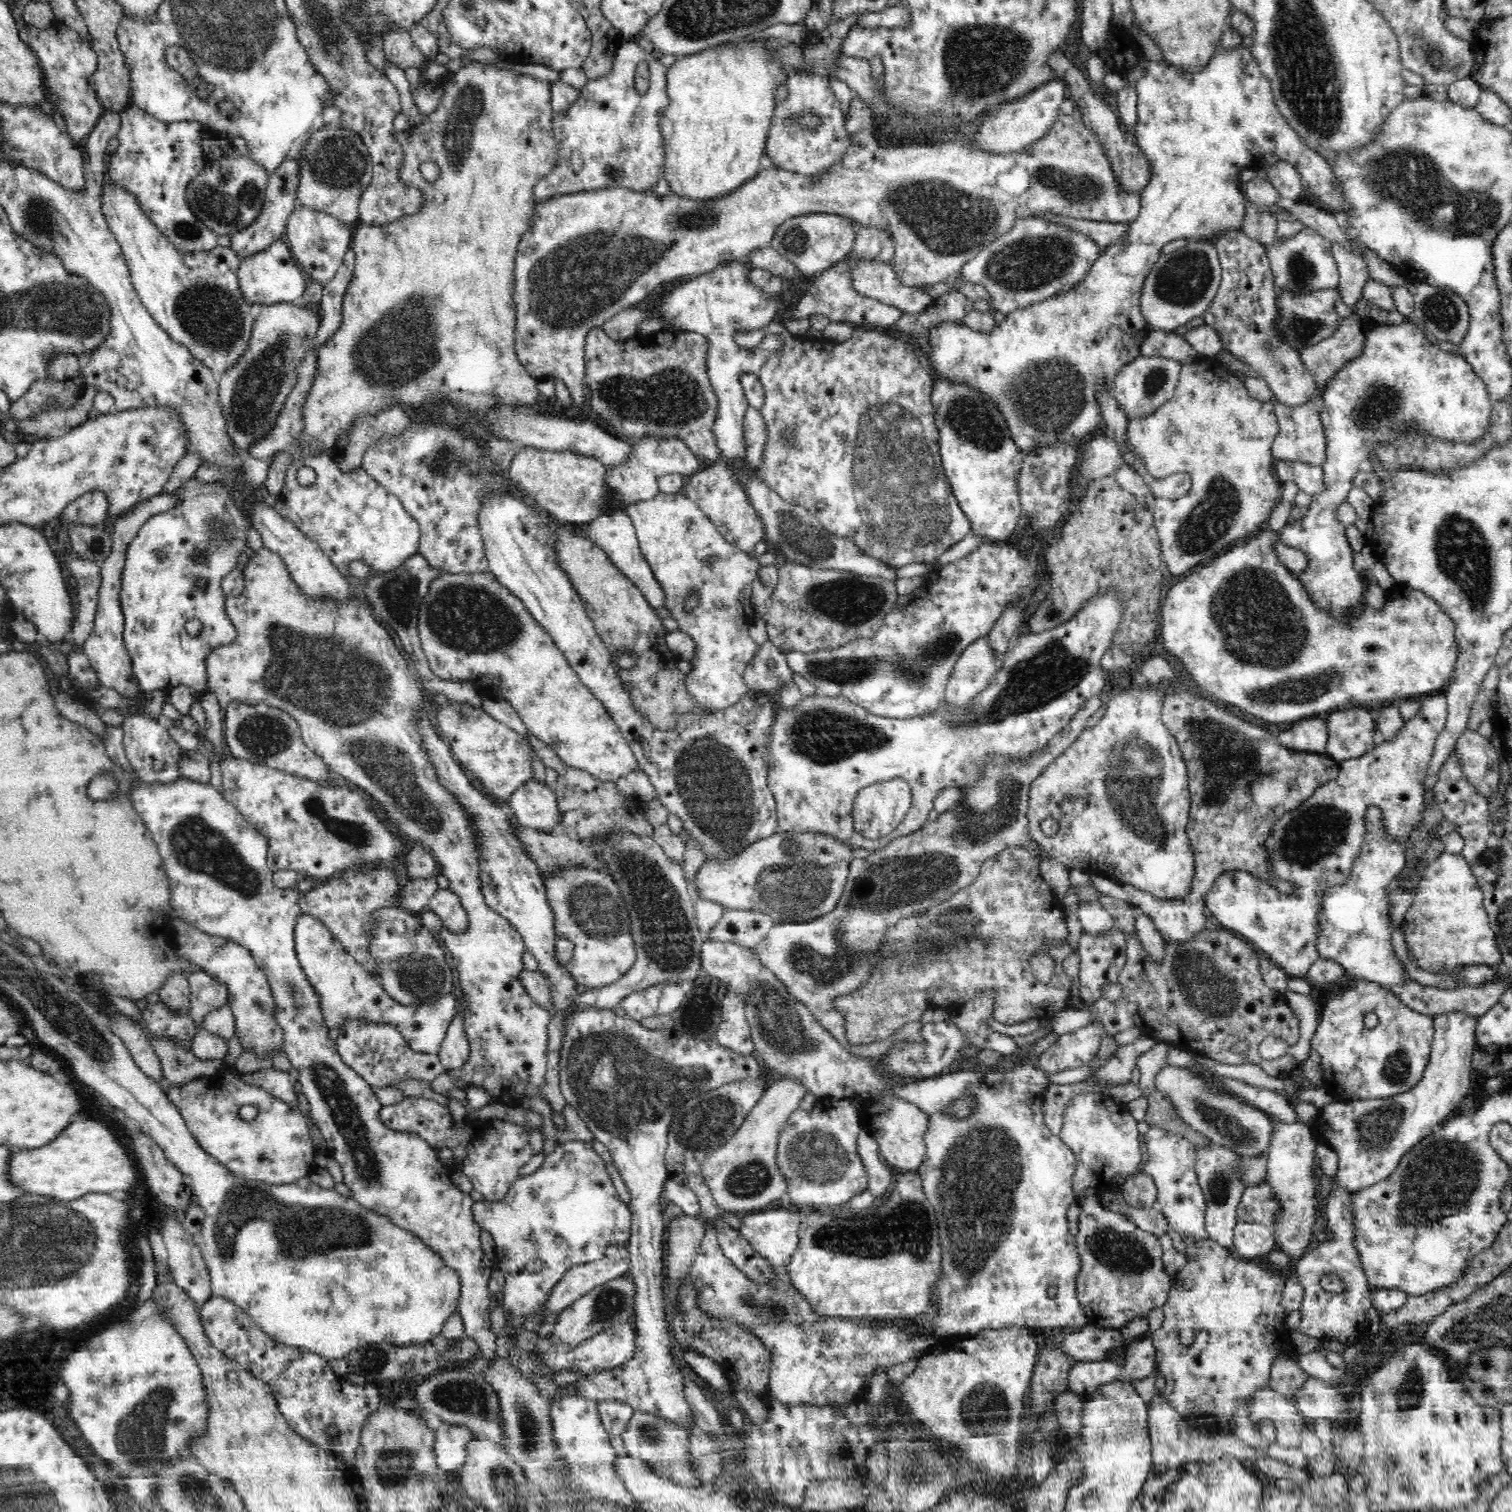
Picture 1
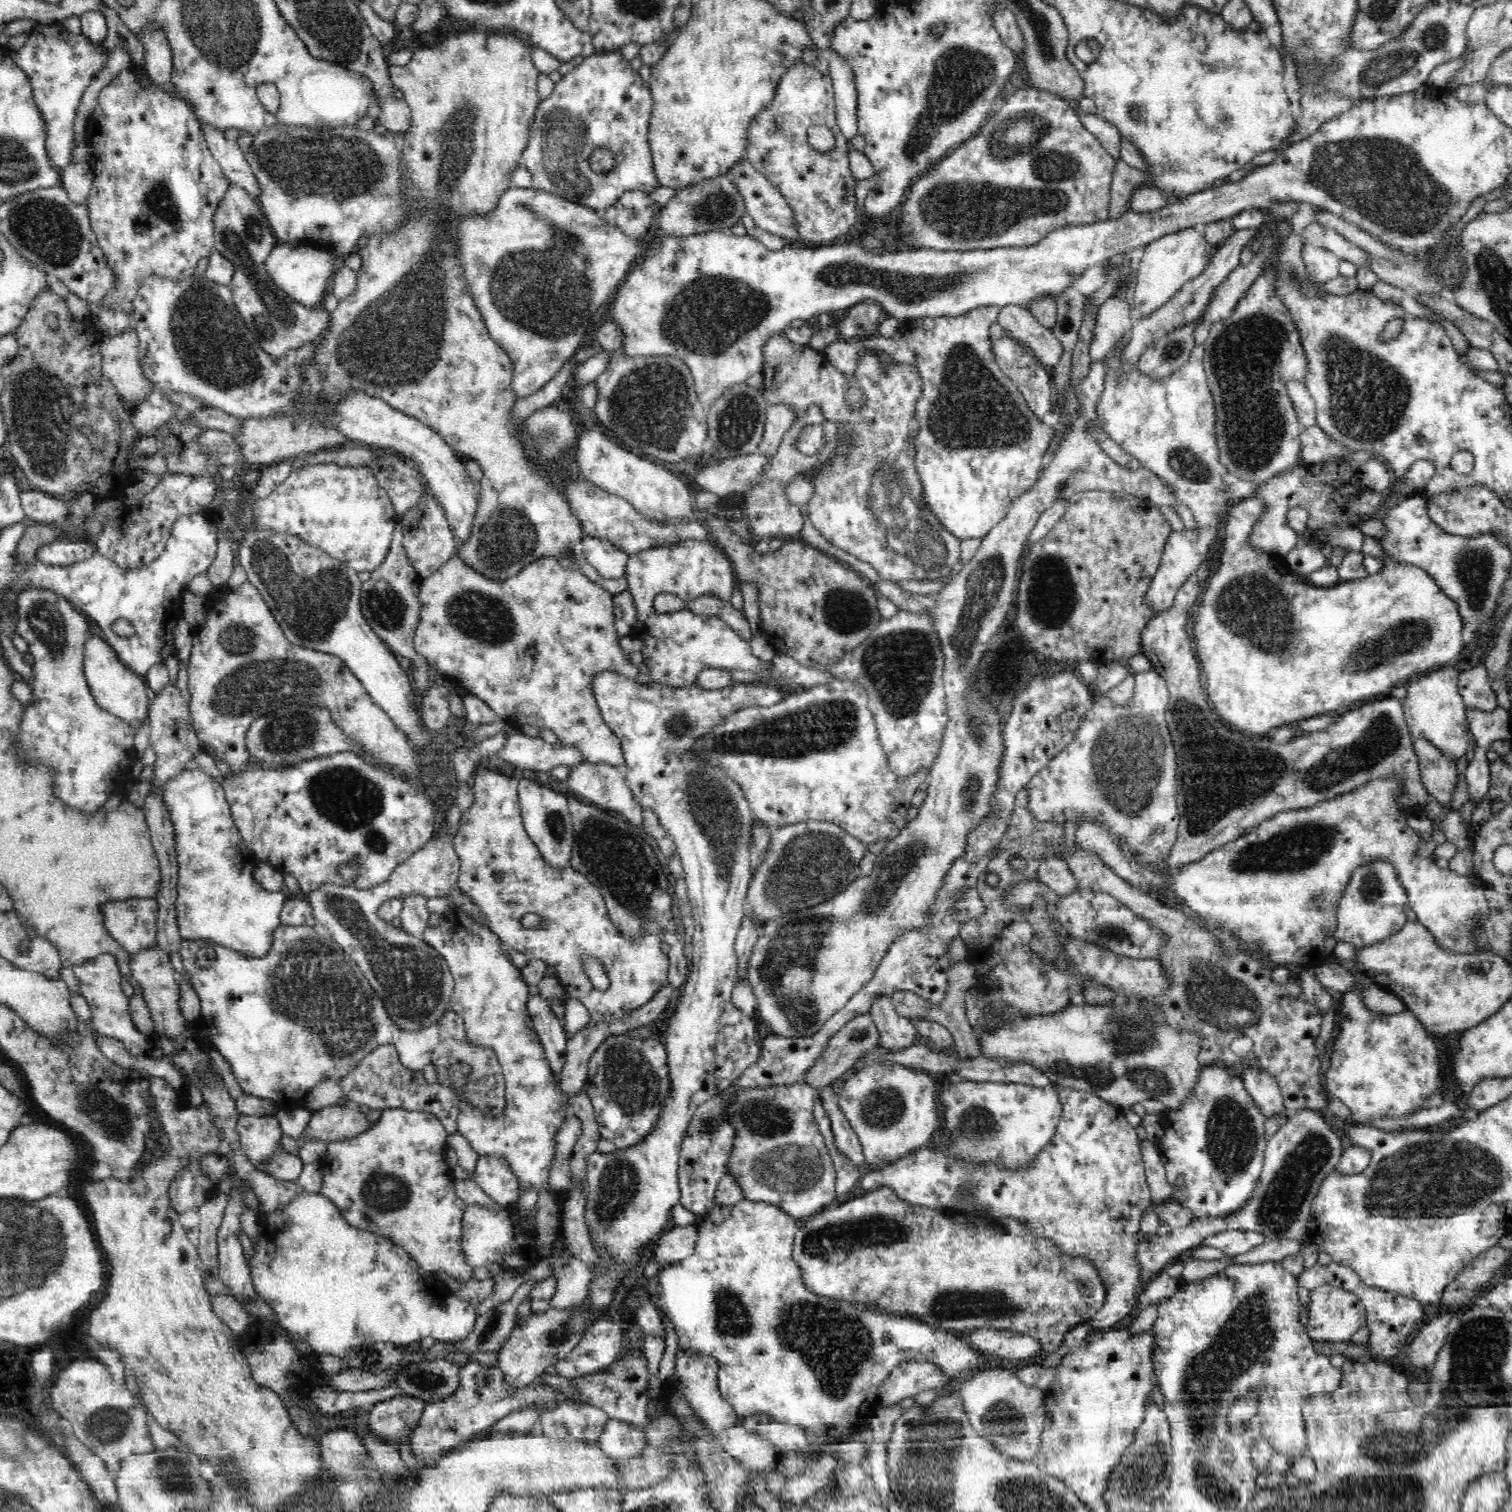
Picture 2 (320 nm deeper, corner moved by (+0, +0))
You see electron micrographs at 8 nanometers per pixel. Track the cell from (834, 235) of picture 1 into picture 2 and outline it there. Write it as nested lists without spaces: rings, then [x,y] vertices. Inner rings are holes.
[[[742,158],[740,162],[734,164],[734,168],[730,168],[725,175],[730,182],[736,185],[738,193],[744,199],[747,213],[753,218],[757,226],[782,237],[785,243],[804,243],[798,234],[799,230],[795,224],[794,213],[784,196],[770,183],[770,180],[766,179],[766,176],[754,168],[747,158]]]

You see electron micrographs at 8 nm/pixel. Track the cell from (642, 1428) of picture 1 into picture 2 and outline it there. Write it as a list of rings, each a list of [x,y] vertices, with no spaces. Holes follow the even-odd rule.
[[[610,1419],[600,1435],[598,1446],[610,1457],[639,1457],[647,1446],[642,1427]]]

